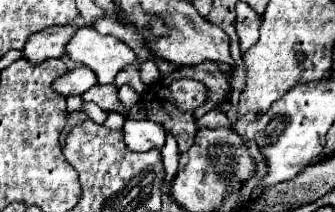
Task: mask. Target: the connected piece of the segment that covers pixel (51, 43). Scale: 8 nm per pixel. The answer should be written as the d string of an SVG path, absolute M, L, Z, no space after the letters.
M58 25L30 35L28 43L22 47L22 59L26 59L32 65L40 65L46 59L62 57L66 43L76 29L76 25Z

